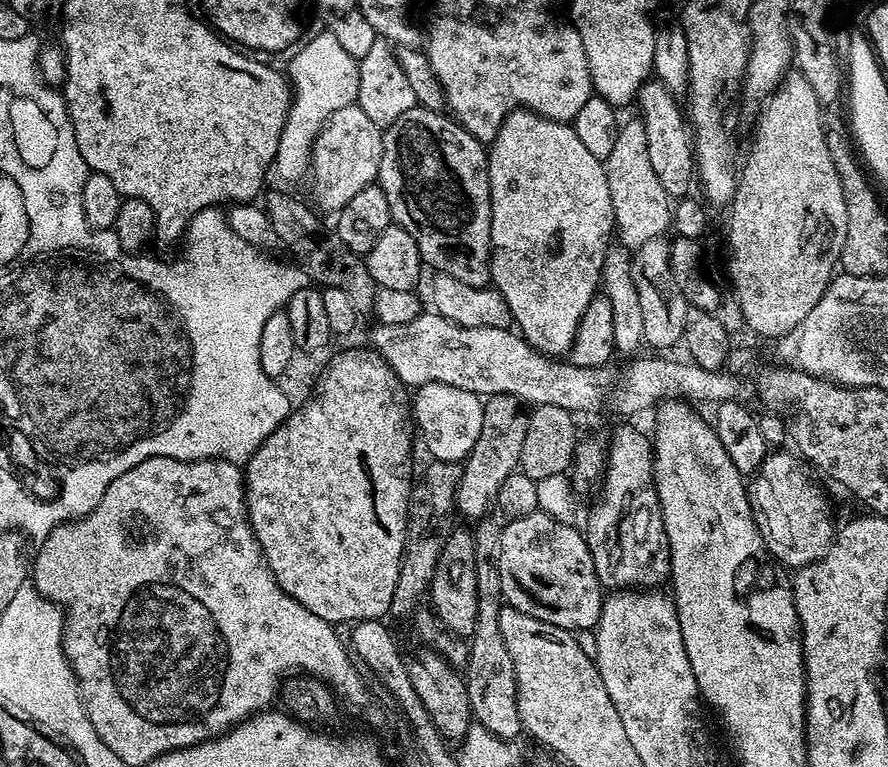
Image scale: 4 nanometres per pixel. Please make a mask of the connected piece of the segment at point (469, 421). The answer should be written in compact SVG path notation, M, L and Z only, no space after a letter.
M430 382L415 389L410 400L415 427L424 435L424 444L433 461L460 464L467 460L478 434L482 434L484 400L470 390L458 389L445 382Z

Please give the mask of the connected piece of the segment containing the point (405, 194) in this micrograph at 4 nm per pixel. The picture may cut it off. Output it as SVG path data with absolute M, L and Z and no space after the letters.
M419 106L406 110L392 125L383 129L383 133L378 183L382 194L386 194L386 202L390 202L393 221L404 228L414 242L418 242L421 261L427 267L429 264L437 273L453 275L469 286L489 287L492 278L492 207L485 145L443 111L432 112Z

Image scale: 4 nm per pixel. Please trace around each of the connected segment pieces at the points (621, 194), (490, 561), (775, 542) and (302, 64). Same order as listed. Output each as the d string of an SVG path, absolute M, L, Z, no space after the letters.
M626 123L619 129L614 148L602 163L606 174L606 186L610 186L610 202L614 206L616 219L615 235L625 248L634 250L650 238L664 236L672 228L673 201L662 190L658 174L654 174L654 165L650 162L650 153L646 151L646 130L643 123Z
M494 506L475 523L475 569L478 573L478 615L475 630L470 637L468 662L464 670L467 694L470 698L473 719L490 733L503 739L517 739L523 728L518 714L517 678L513 658L502 638L501 610L504 599L501 594L501 570L498 561L502 556L501 531L508 517Z
M784 450L769 451L756 469L747 485L748 501L756 516L756 524L760 528L760 535L764 537L771 559L779 562L785 569L788 567L789 570L795 570L824 557L825 552L832 547L834 524L832 528L832 512L828 509L828 496L824 493L823 486L815 480L817 477L813 469L795 451L780 451Z
M321 30L317 36L306 40L293 51L291 60L286 64L292 90L292 105L284 123L282 138L278 142L274 168L288 180L309 175L312 147L318 134L324 129L325 122L338 110L357 103L356 95L359 90L357 57L346 54L332 32Z

